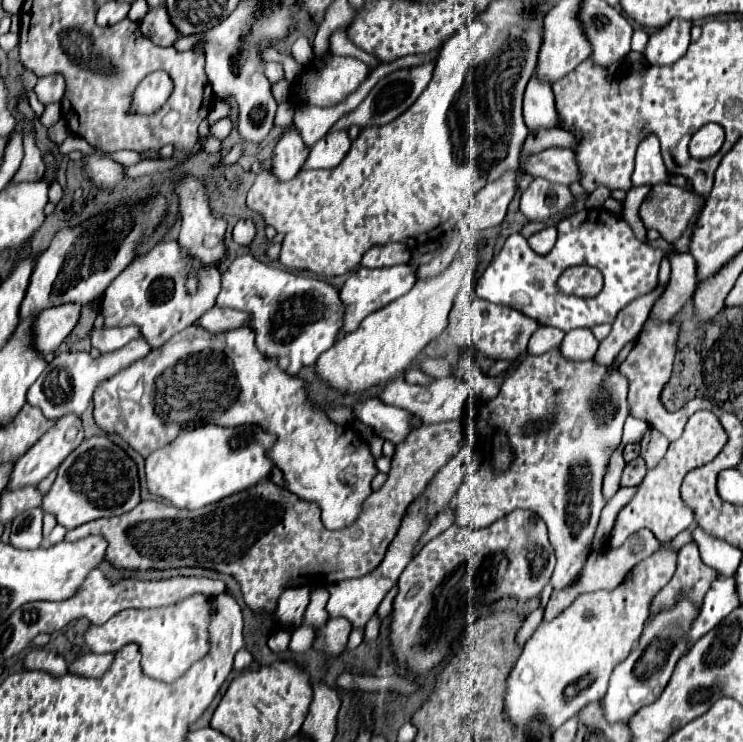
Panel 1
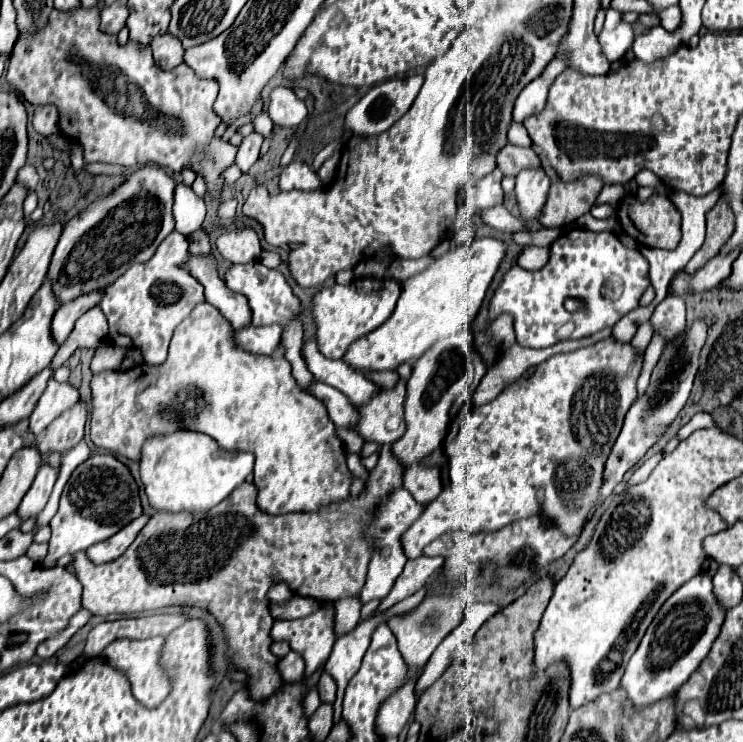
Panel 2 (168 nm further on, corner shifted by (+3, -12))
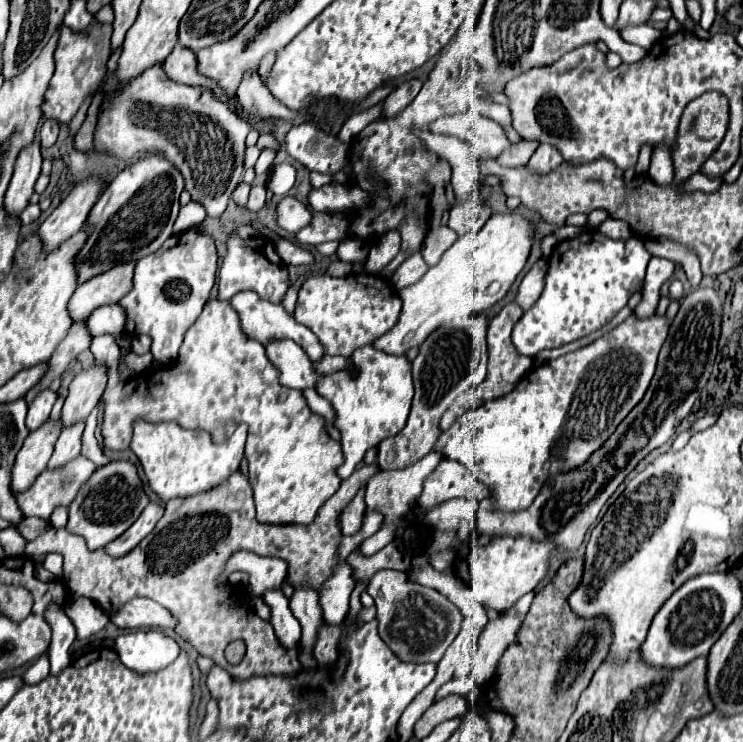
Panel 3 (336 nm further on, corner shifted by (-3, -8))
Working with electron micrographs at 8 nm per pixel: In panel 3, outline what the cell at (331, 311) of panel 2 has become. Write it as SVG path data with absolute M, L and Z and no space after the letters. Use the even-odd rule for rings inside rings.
M353 272L345 278L333 278L325 274L305 280L301 286L301 296L295 304L293 318L315 332L329 356L349 358L353 348L359 348L359 344L371 344L389 332L397 324L399 312L401 298L385 278Z

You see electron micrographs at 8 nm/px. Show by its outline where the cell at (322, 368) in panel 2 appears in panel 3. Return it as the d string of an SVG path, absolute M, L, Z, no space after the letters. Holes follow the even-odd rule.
M241 292L239 296L233 296L231 306L237 310L237 314L239 314L239 318L241 318L243 332L245 332L249 338L261 342L263 346L267 346L267 344L273 342L273 340L293 340L293 342L297 342L299 346L305 348L307 356L309 356L313 362L317 362L317 360L323 358L323 348L321 348L319 340L315 338L315 334L313 334L307 326L303 326L303 324L295 322L291 316L287 316L287 312L285 312L285 308L283 308L281 304L271 304L271 302L267 302L267 300L261 300L259 296L255 296L255 292Z

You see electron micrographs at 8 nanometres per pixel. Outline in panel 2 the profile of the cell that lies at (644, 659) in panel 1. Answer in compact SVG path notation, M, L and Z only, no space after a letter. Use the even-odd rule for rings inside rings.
M695 576L685 582L659 610L653 624L647 628L637 652L631 656L625 674L621 678L621 690L625 690L627 698L641 706L651 706L659 700L673 696L689 676L699 668L701 660L707 656L721 624L725 620L725 612L717 608L717 600L713 600L711 578Z

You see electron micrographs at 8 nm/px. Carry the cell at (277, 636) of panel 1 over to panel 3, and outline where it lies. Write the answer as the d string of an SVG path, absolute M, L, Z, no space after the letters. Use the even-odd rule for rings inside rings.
M267 590L263 594L263 602L269 606L271 610L271 626L275 630L275 634L279 636L279 642L285 648L297 648L299 640L301 640L301 624L299 620L295 620L295 616L289 610L289 600L285 598L283 592L279 590Z

